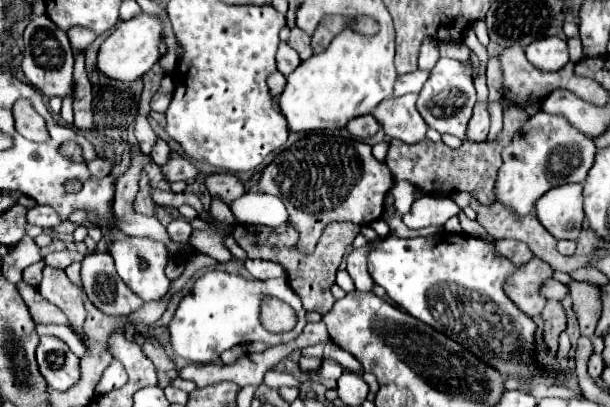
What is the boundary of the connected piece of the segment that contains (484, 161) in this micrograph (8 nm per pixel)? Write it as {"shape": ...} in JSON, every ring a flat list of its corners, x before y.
{"shape":[[510,107,504,111,504,129,499,133,496,141,471,142,464,141,463,149,450,149,444,143,432,143,428,139,408,145,404,141,392,139,386,165,390,167,396,181,410,181,412,185,420,187,424,193,456,193,468,191,476,197,482,205,492,205,492,187,496,183,496,173,502,165,502,149,512,141,512,135,528,121,528,115,520,107]]}

